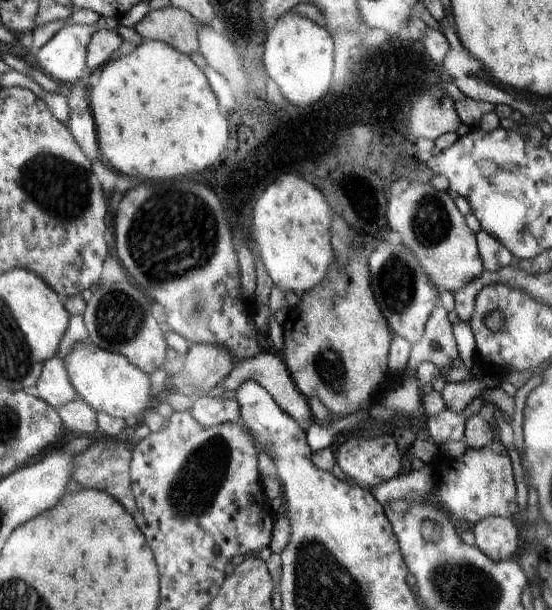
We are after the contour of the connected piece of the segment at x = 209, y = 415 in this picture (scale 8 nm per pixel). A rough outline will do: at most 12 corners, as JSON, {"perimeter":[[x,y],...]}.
{"perimeter":[[197,398],[191,416],[204,427],[243,424],[233,398]]}

